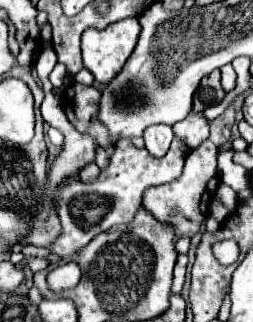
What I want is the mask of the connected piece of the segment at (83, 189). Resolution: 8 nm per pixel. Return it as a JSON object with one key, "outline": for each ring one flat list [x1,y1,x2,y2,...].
{"outline":[[174,138,170,150,162,158,154,158,146,148,136,148,130,140,120,140,114,148,108,170,100,172,98,180,84,184,82,180,70,180,60,188,56,198,56,210,62,222,62,236,48,248,58,256,66,258,84,248,96,234,110,230,118,224,130,224,140,208,140,200,146,188,160,186,170,180,176,180,184,168,182,142]]}

